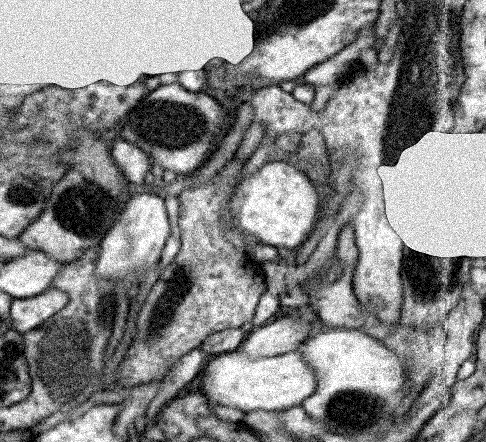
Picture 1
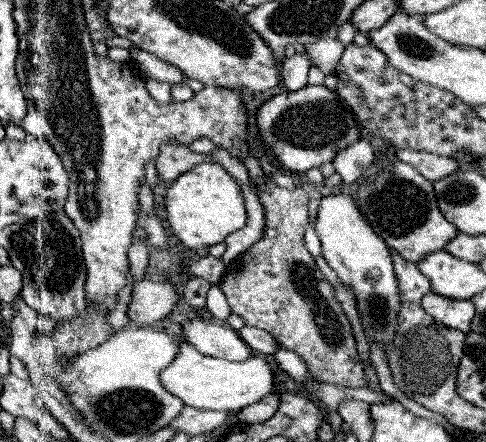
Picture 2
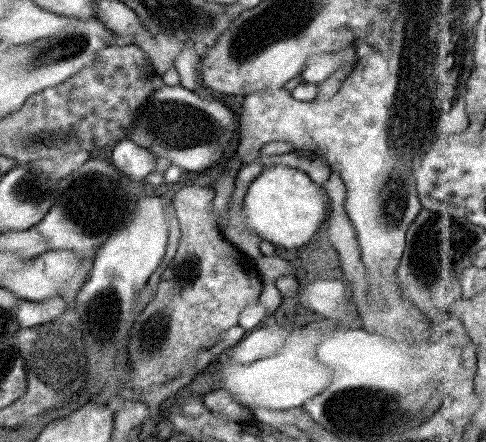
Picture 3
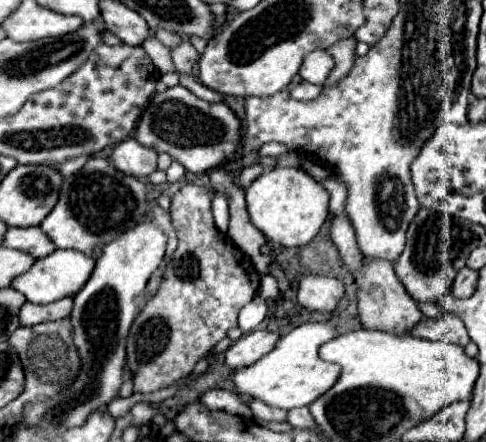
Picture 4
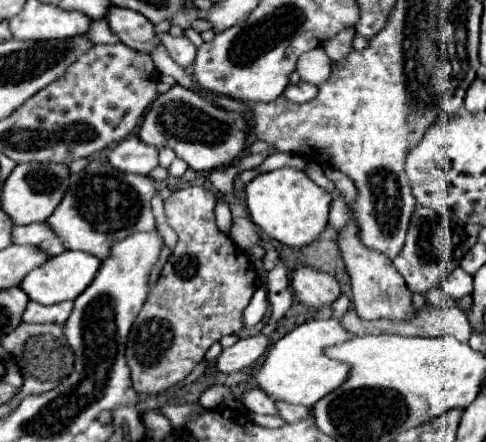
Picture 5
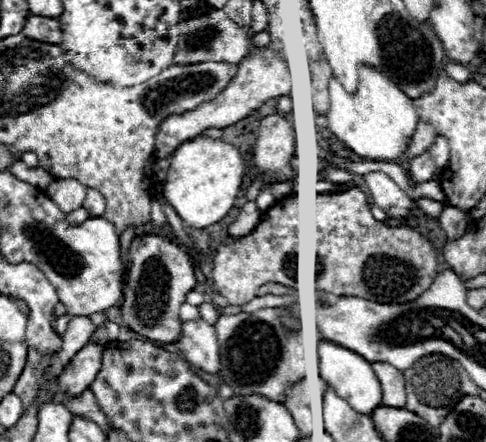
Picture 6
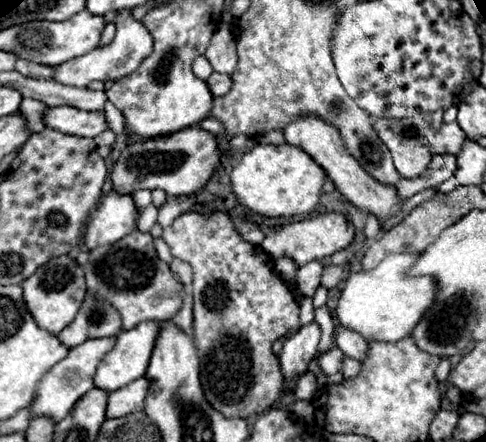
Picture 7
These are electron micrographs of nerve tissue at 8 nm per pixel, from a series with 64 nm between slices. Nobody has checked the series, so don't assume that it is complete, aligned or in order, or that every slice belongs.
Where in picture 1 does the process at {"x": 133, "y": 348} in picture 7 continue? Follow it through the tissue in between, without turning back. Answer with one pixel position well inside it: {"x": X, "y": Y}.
{"x": 31, "y": 274}

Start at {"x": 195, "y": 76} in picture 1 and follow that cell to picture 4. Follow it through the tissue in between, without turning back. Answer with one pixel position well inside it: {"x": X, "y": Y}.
{"x": 185, "y": 56}

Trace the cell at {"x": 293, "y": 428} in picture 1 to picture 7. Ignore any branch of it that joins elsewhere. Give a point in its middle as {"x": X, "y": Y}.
{"x": 329, "y": 362}

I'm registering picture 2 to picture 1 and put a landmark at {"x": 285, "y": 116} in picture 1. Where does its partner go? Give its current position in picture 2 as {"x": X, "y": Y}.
{"x": 200, "y": 116}

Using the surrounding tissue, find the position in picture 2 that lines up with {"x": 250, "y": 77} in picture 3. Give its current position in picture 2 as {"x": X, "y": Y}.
{"x": 235, "y": 77}

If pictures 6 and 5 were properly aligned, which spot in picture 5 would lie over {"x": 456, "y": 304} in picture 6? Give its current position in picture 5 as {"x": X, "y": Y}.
{"x": 108, "y": 401}

